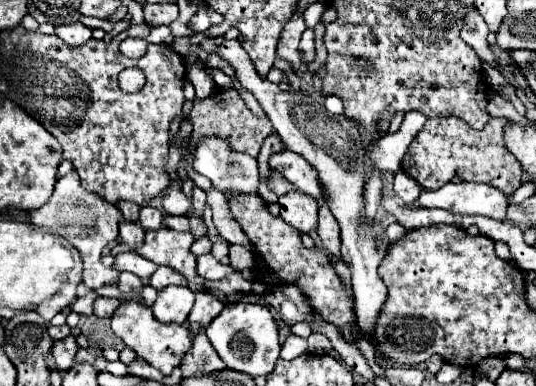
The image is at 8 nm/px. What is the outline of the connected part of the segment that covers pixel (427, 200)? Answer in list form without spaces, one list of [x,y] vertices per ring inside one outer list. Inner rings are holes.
[[[447,183],[437,191],[423,191],[417,205],[425,209],[441,207],[463,215],[485,215],[503,221],[509,197],[483,183]]]

